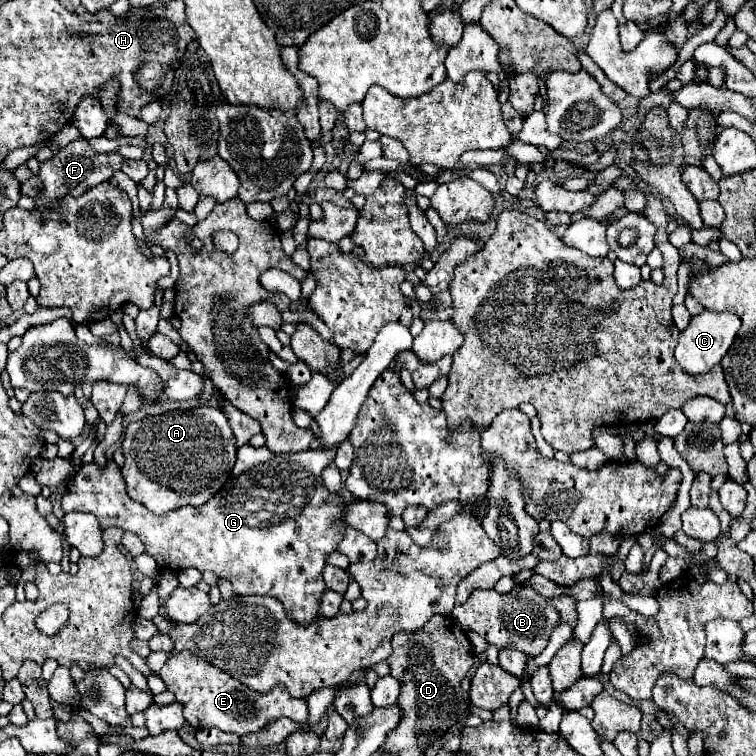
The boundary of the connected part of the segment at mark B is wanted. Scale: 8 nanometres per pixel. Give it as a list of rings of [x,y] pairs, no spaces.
[[[531,587],[515,589],[505,595],[497,593],[495,589],[477,589],[469,597],[469,601],[453,609],[453,617],[459,621],[461,627],[477,631],[497,649],[515,647],[527,657],[537,657],[547,647],[551,631],[559,625],[559,613],[555,613],[555,609],[547,605],[547,599],[535,593]]]

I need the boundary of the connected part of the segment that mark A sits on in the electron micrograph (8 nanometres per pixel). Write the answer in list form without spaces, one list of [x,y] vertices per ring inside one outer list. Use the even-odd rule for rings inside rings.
[[[195,407],[187,411],[169,411],[127,425],[123,439],[125,465],[121,467],[121,473],[125,477],[129,497],[145,505],[149,511],[163,515],[185,505],[203,505],[209,497],[213,497],[235,465],[235,451],[235,437],[221,409]]]

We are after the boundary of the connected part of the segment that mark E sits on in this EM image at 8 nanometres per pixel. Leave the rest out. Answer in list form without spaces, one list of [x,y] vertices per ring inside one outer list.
[[[179,653],[175,657],[169,657],[159,677],[165,681],[167,689],[175,695],[175,699],[183,705],[183,715],[187,723],[197,729],[217,727],[237,735],[251,735],[279,717],[289,717],[297,723],[307,721],[305,699],[291,697],[283,685],[275,685],[269,693],[253,691],[241,681],[233,679],[229,673],[213,667],[199,657],[193,657],[191,653]]]

